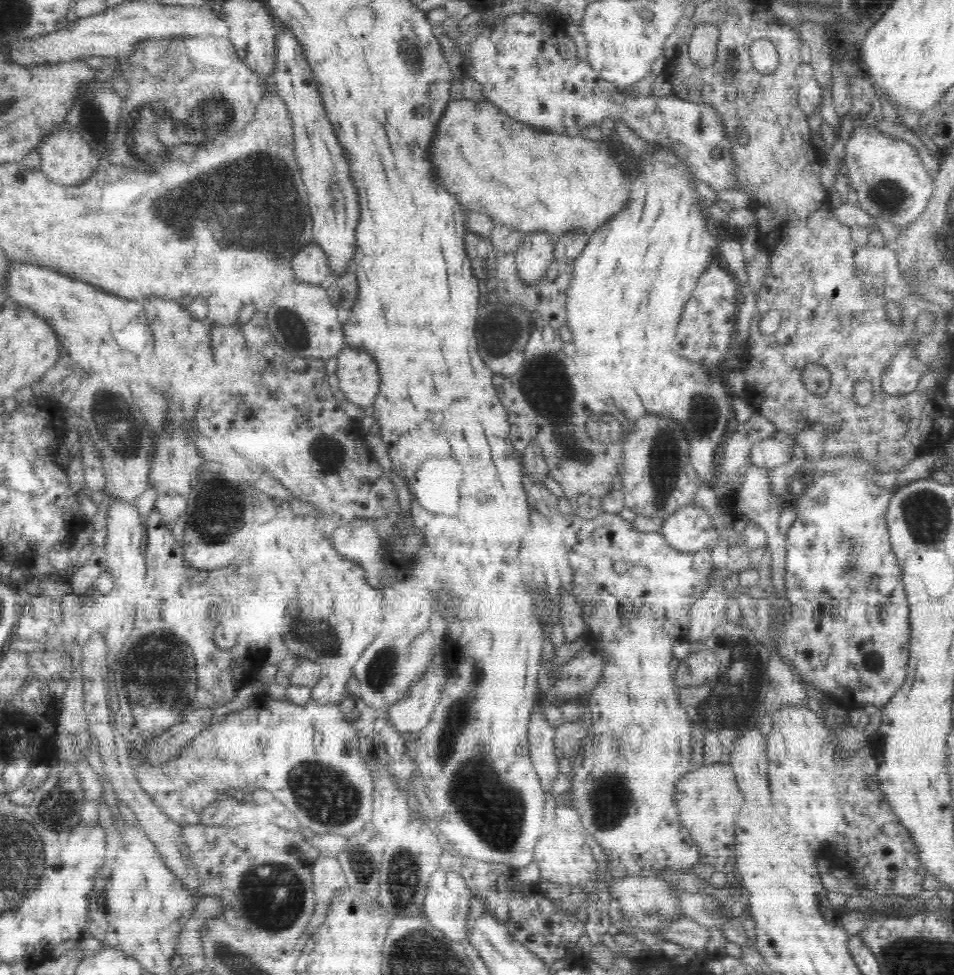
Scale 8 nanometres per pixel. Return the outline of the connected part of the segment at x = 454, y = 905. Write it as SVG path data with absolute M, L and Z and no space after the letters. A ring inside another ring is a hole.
M438 870L432 876L425 899L425 917L434 928L440 930L444 936L452 941L456 947L464 942L470 943L468 935L468 914L470 914L470 903L474 896L471 894L469 882L463 871L457 873L443 872Z

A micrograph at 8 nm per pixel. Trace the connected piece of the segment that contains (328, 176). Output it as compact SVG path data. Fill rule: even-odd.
M277 23L276 64L270 72L273 94L282 100L293 120L293 151L304 178L309 196L309 212L313 222L313 240L324 249L330 268L339 276L351 269L351 261L356 252L354 228L360 218L357 192L352 185L351 169L338 143L332 123L328 121L320 96L310 96L314 73L305 57L302 44L292 31ZM306 92L306 94L304 94ZM324 154L324 156L322 156Z

